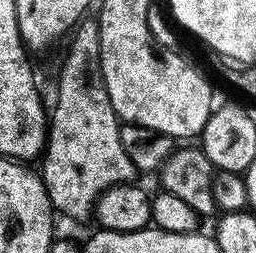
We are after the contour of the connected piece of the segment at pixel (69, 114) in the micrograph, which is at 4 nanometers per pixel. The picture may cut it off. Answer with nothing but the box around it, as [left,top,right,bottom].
[41,16,136,219]

